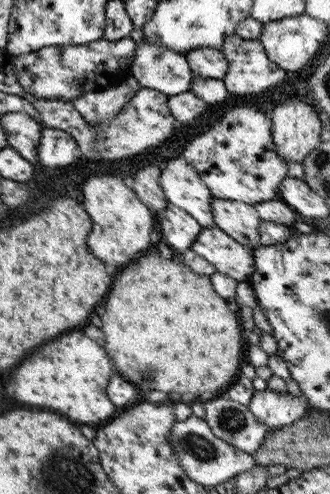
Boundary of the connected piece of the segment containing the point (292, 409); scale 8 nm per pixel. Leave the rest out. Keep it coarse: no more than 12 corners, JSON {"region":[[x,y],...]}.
{"region":[[254,390],[246,406],[269,431],[304,417],[289,392]]}

